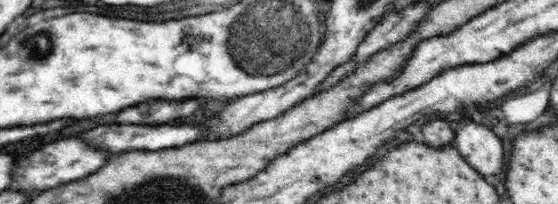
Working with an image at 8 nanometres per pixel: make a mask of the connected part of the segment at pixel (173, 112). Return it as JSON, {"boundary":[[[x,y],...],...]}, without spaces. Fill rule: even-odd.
{"boundary":[[[147,102],[135,108],[127,108],[117,114],[119,124],[167,124],[179,116],[189,116],[201,102],[173,104],[173,102]]]}

